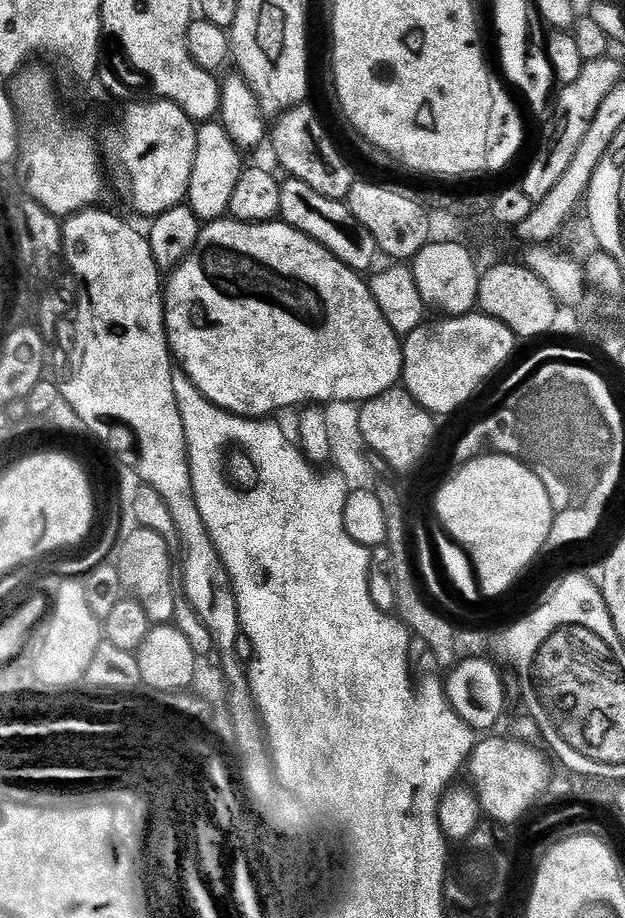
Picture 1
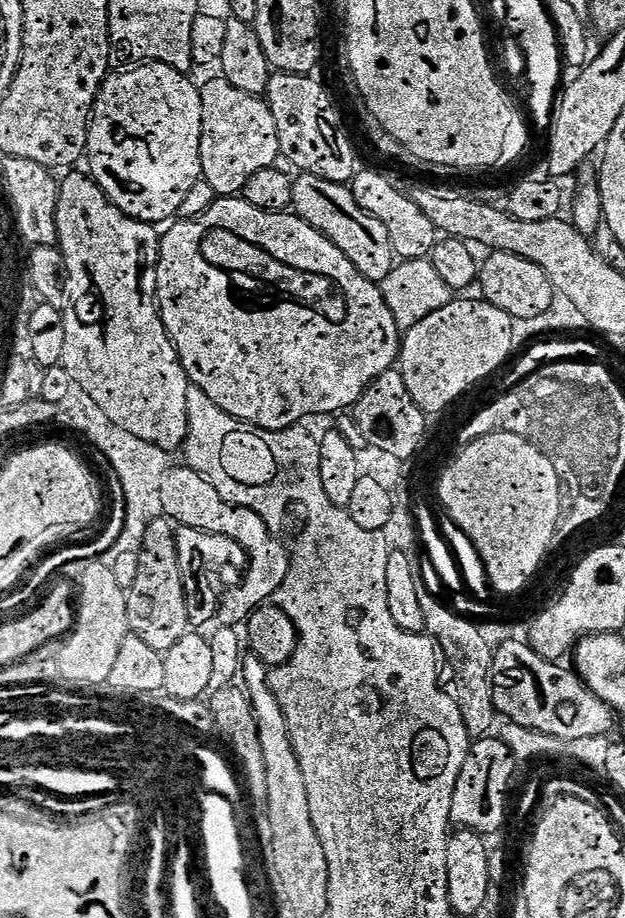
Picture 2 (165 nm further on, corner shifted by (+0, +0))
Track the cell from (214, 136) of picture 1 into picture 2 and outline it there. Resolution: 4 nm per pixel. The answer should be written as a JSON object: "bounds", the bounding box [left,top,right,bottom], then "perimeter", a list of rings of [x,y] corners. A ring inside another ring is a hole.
{"bounds":[200,78,280,197],"perimeter":[[[223,78],[212,80],[200,88],[200,105],[200,171],[203,183],[209,184],[217,197],[235,197],[243,193],[250,174],[258,174],[258,170],[277,163],[280,143],[274,126],[274,114],[263,99],[237,91]]]}

